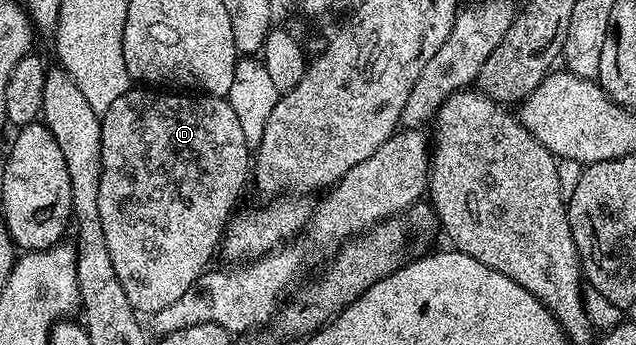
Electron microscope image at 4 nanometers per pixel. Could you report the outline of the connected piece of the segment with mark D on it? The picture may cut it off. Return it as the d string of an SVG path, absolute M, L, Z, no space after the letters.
M131 87L123 95L119 95L115 103L111 103L111 107L101 119L101 138L103 175L99 179L99 223L103 223L107 251L111 251L111 263L115 267L115 275L119 275L119 284L123 286L123 292L127 294L127 303L131 303L131 307L136 309L138 314L152 315L162 311L163 307L175 303L175 299L179 299L186 291L194 288L202 273L210 268L209 260L222 244L225 227L234 216L238 208L237 200L245 189L245 180L247 182L250 180L251 147L247 139L243 139L239 118L236 117L235 111L231 111L228 99L208 95L182 95L177 91L154 91L149 87Z

